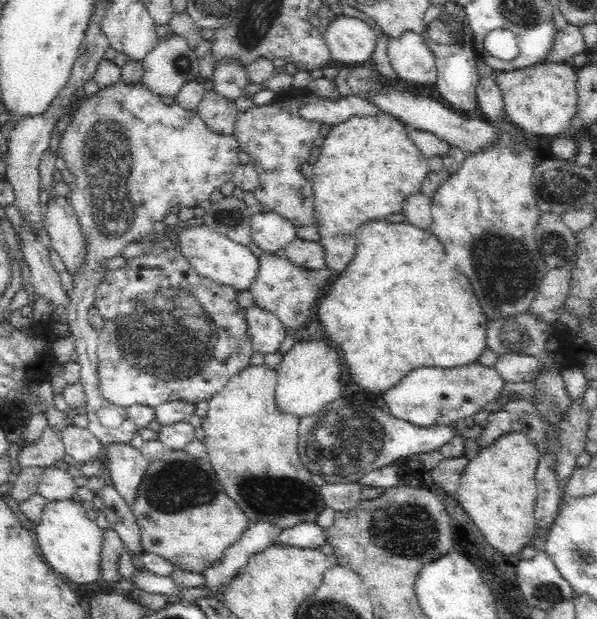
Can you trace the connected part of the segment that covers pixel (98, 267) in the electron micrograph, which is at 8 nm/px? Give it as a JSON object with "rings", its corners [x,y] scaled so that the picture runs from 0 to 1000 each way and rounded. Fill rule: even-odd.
{"rings":[[[193,136],[186,141],[171,142],[161,155],[147,158],[147,162],[144,162],[131,178],[127,178],[121,197],[117,197],[101,226],[99,242],[102,242],[102,252],[107,254],[107,258],[111,260],[111,270],[117,275],[119,281],[124,281],[124,292],[119,297],[119,310],[114,313],[114,321],[124,342],[129,346],[131,363],[136,365],[136,378],[142,393],[142,426],[129,436],[127,447],[124,447],[122,465],[116,475],[116,491],[111,498],[111,512],[116,519],[117,536],[126,546],[126,569],[131,574],[129,588],[132,590],[134,616],[139,622],[139,632],[142,633],[147,648],[144,669],[151,683],[146,693],[151,701],[173,717],[174,722],[188,714],[206,714],[206,717],[216,717],[226,698],[231,695],[228,687],[213,675],[206,667],[204,659],[184,653],[171,643],[169,632],[166,630],[162,607],[162,549],[168,536],[161,535],[159,530],[154,530],[154,525],[147,517],[147,502],[151,501],[151,496],[157,493],[161,464],[166,460],[166,456],[171,456],[171,451],[176,447],[176,439],[181,436],[179,420],[191,414],[203,412],[214,394],[224,393],[228,388],[238,388],[251,380],[258,368],[258,360],[271,359],[278,349],[286,344],[283,336],[288,336],[288,333],[302,333],[302,336],[328,336],[338,323],[352,321],[352,313],[355,313],[355,310],[369,307],[374,297],[379,297],[382,291],[387,291],[392,275],[395,275],[402,267],[399,257],[399,246],[402,246],[402,241],[389,218],[379,220],[353,212],[345,204],[345,199],[332,187],[330,179],[312,178],[303,173],[295,165],[293,157],[281,158],[278,155],[256,153],[241,137],[211,139],[211,136]]]}

